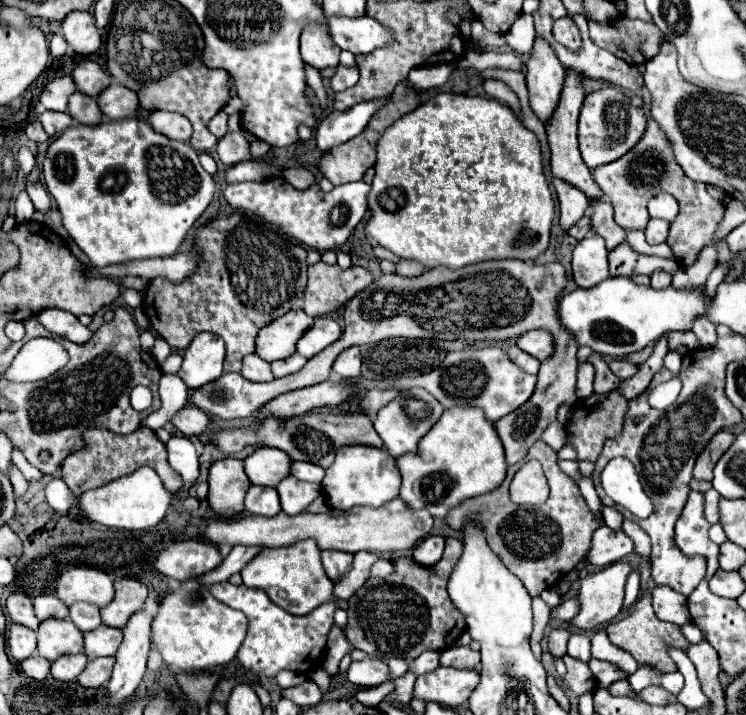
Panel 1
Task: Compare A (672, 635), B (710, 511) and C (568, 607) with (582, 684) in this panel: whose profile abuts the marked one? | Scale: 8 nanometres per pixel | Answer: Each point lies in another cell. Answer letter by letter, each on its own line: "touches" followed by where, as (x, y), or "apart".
A: apart
B: apart
C: apart

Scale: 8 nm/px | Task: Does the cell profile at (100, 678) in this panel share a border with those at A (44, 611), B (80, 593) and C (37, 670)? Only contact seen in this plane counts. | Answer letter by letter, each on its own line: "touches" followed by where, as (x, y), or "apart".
A: apart
B: apart
C: apart

